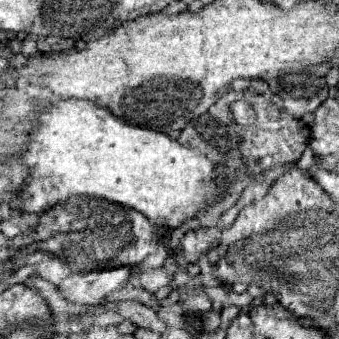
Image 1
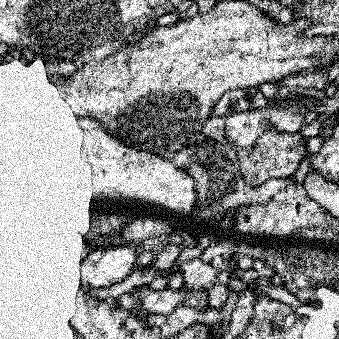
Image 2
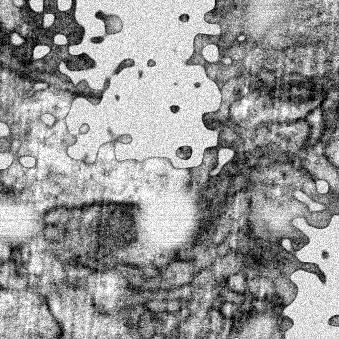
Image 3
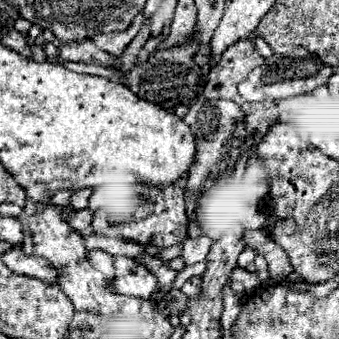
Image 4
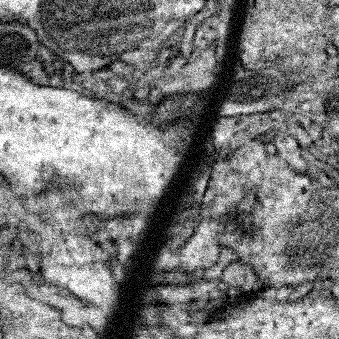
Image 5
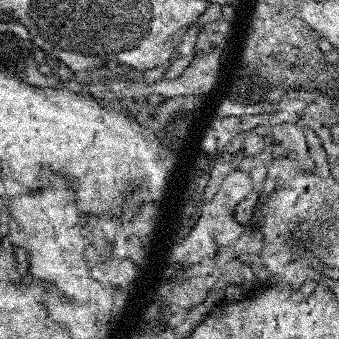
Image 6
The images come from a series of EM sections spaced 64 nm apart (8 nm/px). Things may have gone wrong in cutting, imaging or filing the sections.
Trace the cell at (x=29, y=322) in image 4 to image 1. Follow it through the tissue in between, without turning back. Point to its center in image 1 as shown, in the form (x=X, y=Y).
(x=20, y=305)

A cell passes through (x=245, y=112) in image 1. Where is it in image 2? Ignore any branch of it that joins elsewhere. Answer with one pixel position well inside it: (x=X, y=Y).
(x=291, y=109)

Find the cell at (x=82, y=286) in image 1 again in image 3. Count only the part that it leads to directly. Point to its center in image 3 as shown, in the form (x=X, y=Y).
(x=110, y=292)

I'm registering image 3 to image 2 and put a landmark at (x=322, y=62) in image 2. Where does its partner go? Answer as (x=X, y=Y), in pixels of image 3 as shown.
(x=325, y=50)

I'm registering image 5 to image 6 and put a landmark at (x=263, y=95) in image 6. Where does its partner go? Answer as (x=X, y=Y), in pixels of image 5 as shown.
(x=260, y=96)

